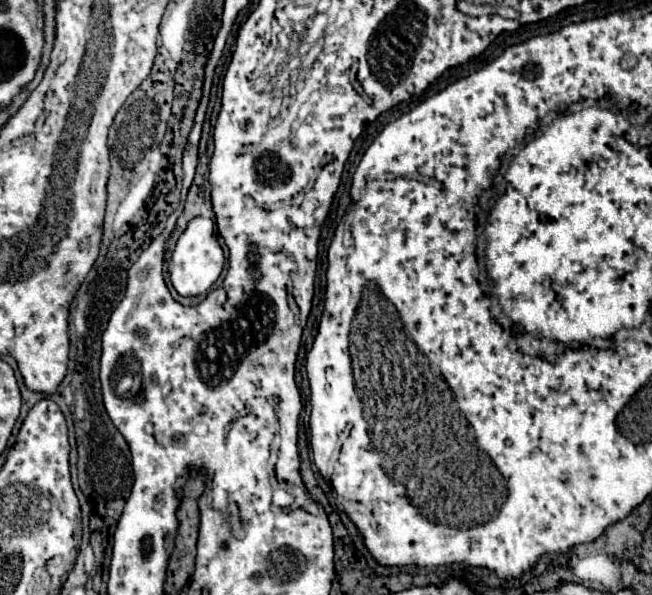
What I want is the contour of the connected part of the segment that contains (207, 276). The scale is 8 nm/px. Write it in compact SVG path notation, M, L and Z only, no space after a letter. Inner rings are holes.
M197 217L187 225L187 229L183 231L183 235L179 237L175 245L175 251L171 255L169 277L179 295L197 297L197 295L207 293L209 287L219 279L223 265L225 265L225 257L223 257L221 245L213 237L213 221Z

